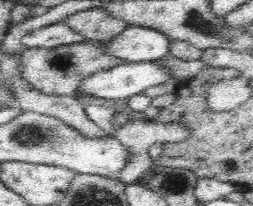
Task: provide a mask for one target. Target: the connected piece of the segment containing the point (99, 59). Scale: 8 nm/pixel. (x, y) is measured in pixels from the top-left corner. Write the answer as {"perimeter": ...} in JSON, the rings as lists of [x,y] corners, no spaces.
{"perimeter":[[[84,41],[73,45],[64,45],[55,49],[35,48],[26,49],[21,53],[20,73],[34,89],[48,95],[74,95],[85,80],[93,73],[124,64],[125,61],[112,57],[104,52],[104,42]]]}

